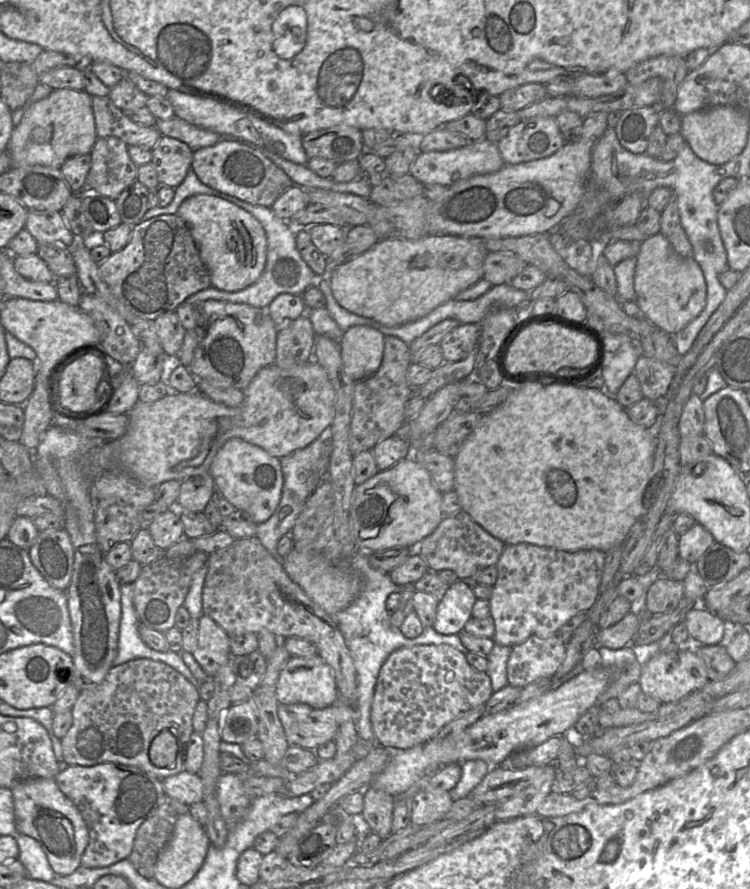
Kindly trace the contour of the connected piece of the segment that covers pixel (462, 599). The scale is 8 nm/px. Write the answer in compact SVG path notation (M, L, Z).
M459 580L450 584L443 599L439 601L432 628L443 635L458 635L468 620L476 597L472 581Z

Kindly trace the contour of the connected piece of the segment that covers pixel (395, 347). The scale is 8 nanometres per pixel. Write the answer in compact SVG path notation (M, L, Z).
M385 336L383 359L378 371L354 384L349 432L349 449L353 456L372 450L376 444L398 434L406 423L405 403L413 393L406 377L410 365L411 354L408 345L397 337Z

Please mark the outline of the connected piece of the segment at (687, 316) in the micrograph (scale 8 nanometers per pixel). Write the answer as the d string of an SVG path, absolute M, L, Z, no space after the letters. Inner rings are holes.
M659 232L640 243L636 258L634 290L640 315L670 335L687 326L706 306L706 282L701 267L692 258L677 254Z

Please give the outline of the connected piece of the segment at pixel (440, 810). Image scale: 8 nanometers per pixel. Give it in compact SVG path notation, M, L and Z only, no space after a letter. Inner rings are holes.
M422 789L412 797L411 823L430 824L449 811L454 802L450 791Z

